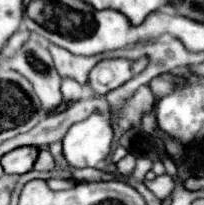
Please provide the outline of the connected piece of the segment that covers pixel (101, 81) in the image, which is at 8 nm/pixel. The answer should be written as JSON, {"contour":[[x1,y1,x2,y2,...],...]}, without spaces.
{"contour":[[101,60,89,74,87,84,97,96,105,96,107,92,119,88,127,80,131,80,131,64,129,60]]}

